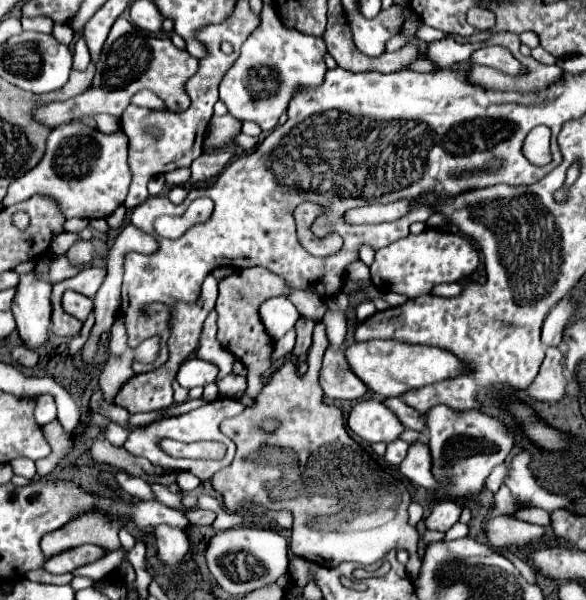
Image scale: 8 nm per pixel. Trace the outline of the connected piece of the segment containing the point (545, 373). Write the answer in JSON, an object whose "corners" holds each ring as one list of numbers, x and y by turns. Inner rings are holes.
{"corners":[[549,347,535,381,527,389,531,399,535,399,535,401,559,401,565,397,567,379,563,375,563,363,561,361,563,361,563,353,557,347]]}

